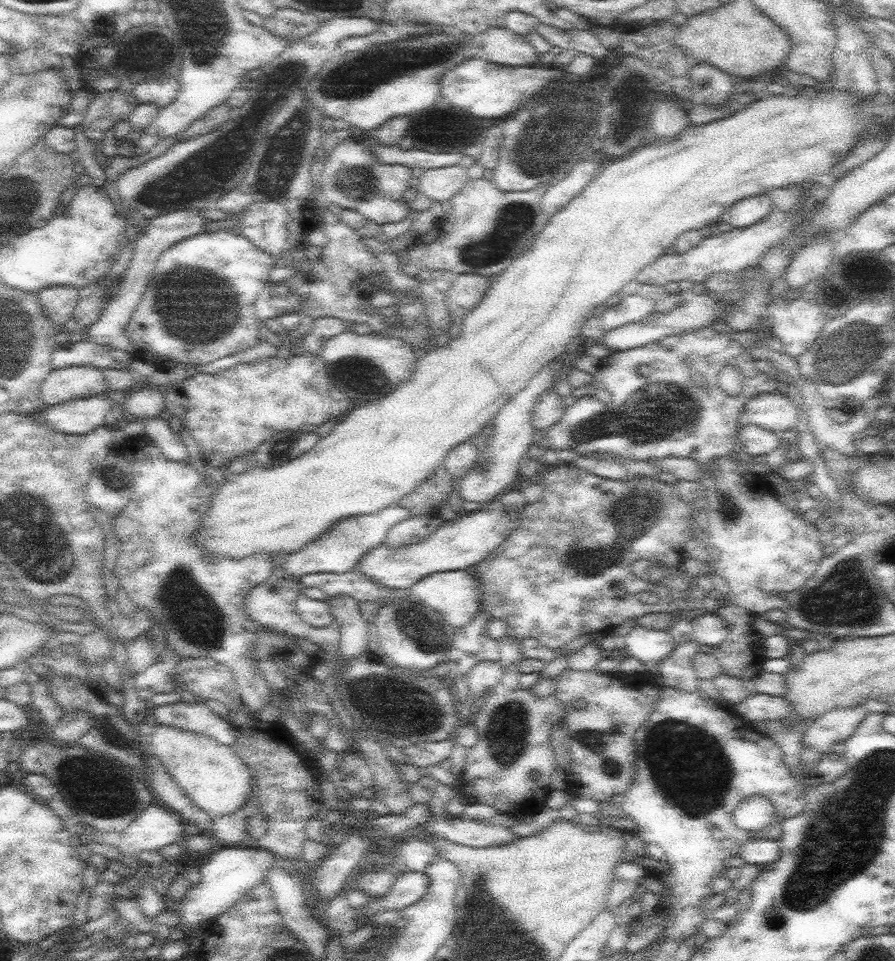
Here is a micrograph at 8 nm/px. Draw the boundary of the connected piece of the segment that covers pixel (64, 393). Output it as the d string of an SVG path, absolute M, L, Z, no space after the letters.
M94 366L54 369L41 388L43 408L101 392L111 392L103 370Z

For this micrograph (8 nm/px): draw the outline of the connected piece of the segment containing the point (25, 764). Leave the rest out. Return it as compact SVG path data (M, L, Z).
M38 739L29 740L29 743L18 760L22 767L21 774L45 775L89 830L114 830L120 835L153 803L152 800L157 800L140 773L107 754L87 750L78 743L70 744L68 748L53 746Z

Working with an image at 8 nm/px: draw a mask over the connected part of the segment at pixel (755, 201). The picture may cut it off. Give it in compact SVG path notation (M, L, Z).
M767 193L749 196L723 212L719 222L727 222L736 229L746 228L765 219L774 208L774 203Z

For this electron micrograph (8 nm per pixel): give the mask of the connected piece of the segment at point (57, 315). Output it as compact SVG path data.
M64 285L64 287L44 288L40 293L36 293L42 310L46 316L59 325L65 325L74 317L79 302L78 288Z

